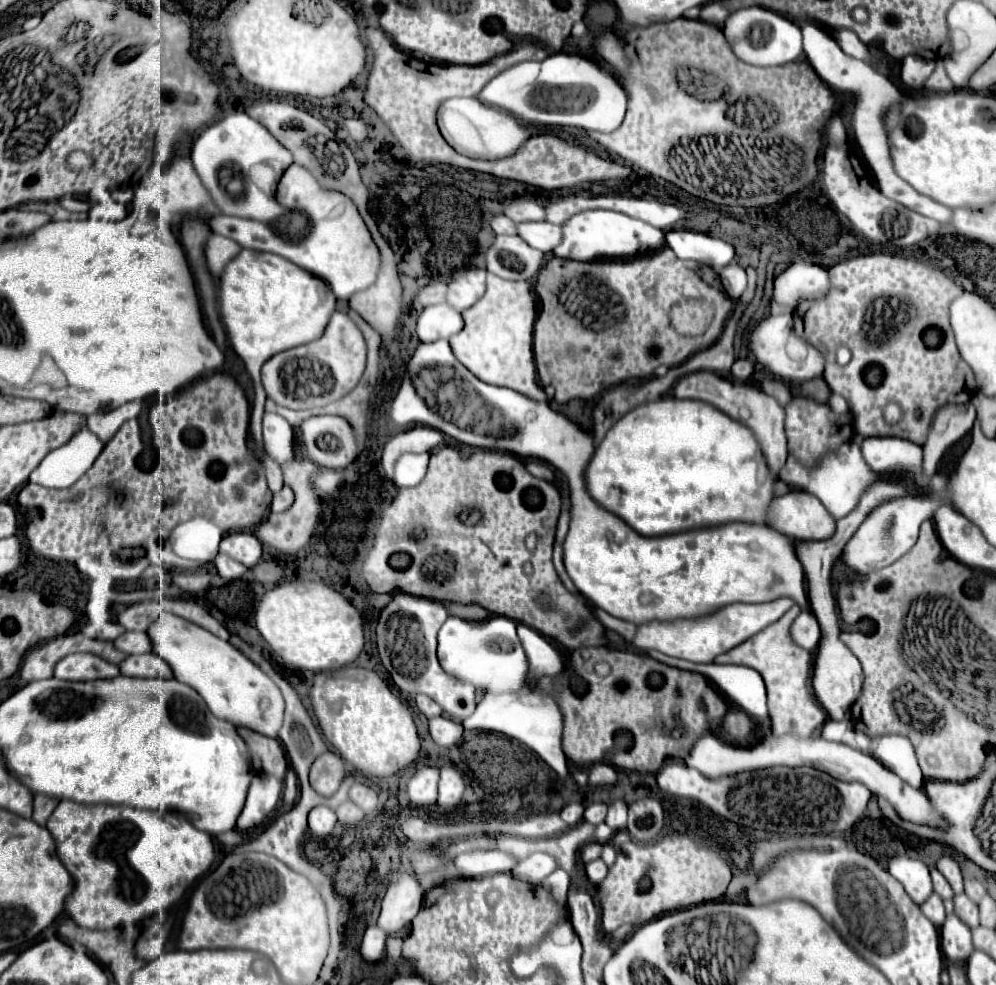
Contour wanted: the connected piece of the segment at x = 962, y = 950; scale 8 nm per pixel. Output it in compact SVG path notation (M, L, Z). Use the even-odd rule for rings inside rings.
M947 917L941 927L941 949L949 963L965 965L973 953L971 929L957 917Z

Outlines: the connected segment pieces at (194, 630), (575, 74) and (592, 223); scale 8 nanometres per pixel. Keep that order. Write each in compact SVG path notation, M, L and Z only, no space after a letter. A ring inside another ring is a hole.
M163 611L149 627L153 651L161 655L175 673L175 679L193 687L213 715L233 723L235 727L247 727L267 737L277 737L283 725L283 695L269 675L265 675L253 661L249 661L229 641L223 641L173 613Z
M553 53L543 61L525 61L509 71L505 69L491 79L491 85L485 85L479 101L509 111L531 125L579 127L599 133L615 131L623 123L627 109L627 93L615 75L587 57L567 53Z
M583 211L563 223L563 241L553 251L555 257L571 261L595 261L601 257L635 257L665 247L665 231L617 211Z

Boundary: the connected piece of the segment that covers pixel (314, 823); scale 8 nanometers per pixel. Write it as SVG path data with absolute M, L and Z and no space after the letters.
M319 805L315 809L311 809L309 813L309 829L313 835L319 835L319 837L329 837L333 827L337 823L337 815L333 809L325 807L325 805Z

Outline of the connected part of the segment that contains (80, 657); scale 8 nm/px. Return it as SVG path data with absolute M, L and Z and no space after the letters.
M71 653L63 657L55 667L55 677L63 681L95 681L113 679L117 675L121 675L117 665L93 653Z

